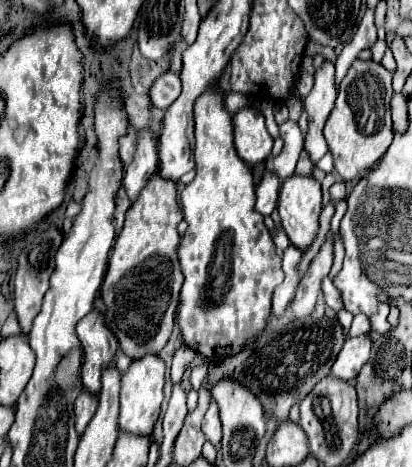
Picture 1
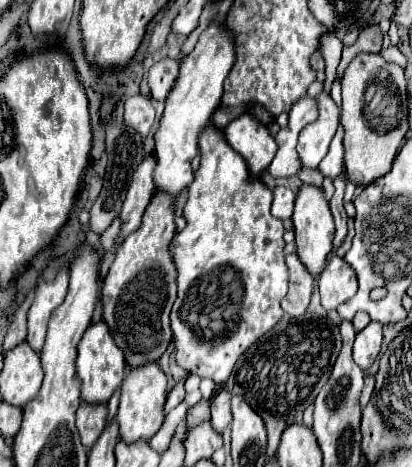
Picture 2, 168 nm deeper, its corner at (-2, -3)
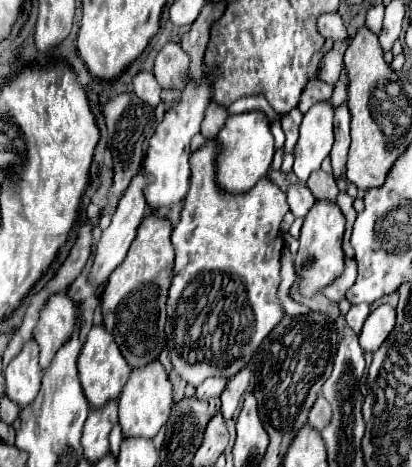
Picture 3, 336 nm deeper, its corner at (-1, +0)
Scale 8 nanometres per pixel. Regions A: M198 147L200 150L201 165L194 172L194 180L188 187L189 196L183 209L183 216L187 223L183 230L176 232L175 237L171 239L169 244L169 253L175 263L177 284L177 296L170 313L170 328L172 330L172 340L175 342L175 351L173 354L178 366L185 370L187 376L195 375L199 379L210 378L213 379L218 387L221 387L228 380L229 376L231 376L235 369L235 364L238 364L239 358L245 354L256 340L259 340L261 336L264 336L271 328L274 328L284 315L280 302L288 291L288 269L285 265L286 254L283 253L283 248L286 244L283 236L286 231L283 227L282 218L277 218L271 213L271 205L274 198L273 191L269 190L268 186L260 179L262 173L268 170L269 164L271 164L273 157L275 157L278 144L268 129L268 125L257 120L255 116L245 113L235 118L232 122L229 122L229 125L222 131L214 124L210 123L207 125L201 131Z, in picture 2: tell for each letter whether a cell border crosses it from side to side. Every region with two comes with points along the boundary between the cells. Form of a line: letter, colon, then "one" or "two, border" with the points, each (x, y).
A: two, border (222, 130), (224, 139), (244, 160), (249, 173), (253, 177), (259, 177)

